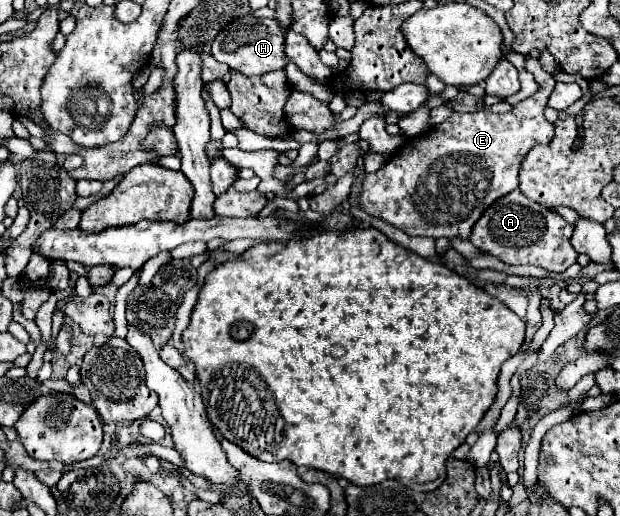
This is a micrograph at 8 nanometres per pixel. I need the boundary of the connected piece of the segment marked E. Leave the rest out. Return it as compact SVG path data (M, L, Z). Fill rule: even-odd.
M527 57L525 67L541 85L533 97L517 103L505 115L453 113L441 125L409 139L379 171L365 175L363 209L413 237L469 239L483 211L519 185L517 171L527 151L537 143L549 143L553 137L553 125L545 121L543 107L555 79L541 69L537 59Z

